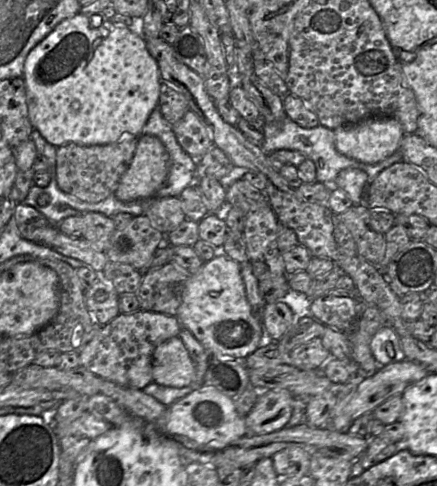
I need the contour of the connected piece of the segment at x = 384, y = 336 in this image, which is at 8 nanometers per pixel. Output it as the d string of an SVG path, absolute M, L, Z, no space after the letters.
M384 325L377 330L369 342L369 347L379 366L401 362L405 359L400 337L390 325Z

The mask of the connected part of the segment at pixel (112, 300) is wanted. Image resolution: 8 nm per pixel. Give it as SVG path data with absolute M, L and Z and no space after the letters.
M102 274L85 290L88 311L99 325L105 325L120 314L119 296L114 285Z

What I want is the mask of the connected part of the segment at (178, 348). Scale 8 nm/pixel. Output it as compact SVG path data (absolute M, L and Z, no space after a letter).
M179 336L159 344L152 356L153 382L162 386L181 388L195 379L194 362Z

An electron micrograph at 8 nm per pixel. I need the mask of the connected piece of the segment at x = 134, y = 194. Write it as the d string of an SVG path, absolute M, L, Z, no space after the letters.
M140 134L134 157L122 175L114 195L123 202L149 199L164 185L170 164L162 141Z

